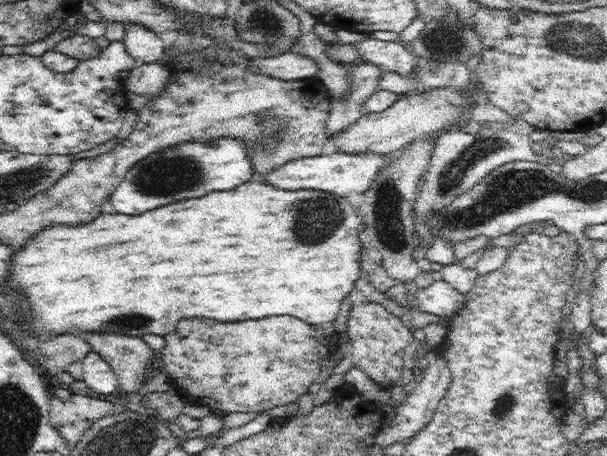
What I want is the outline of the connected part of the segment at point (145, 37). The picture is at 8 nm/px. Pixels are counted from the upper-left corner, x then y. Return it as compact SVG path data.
M126 23L123 43L126 51L135 60L146 63L158 63L163 61L165 54L164 43L158 37L158 33L136 23Z

